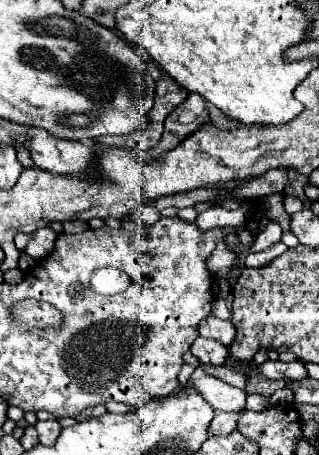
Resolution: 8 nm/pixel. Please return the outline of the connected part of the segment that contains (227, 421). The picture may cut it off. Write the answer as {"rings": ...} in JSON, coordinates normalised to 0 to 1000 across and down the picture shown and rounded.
{"rings":[[[768,901],[749,908],[705,908],[677,903],[668,925],[661,927],[655,947],[668,956],[715,956],[740,943],[749,916],[762,912]]]}

